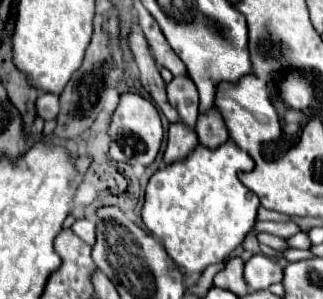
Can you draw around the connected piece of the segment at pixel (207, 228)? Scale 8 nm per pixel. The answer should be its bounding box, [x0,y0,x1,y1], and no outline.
[141,140,259,276]

